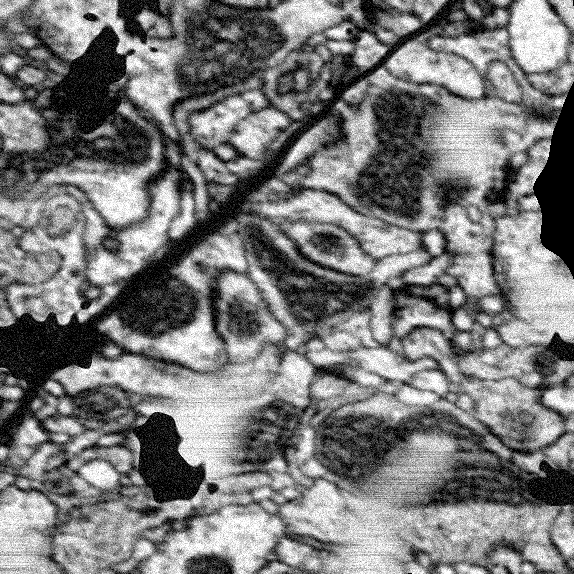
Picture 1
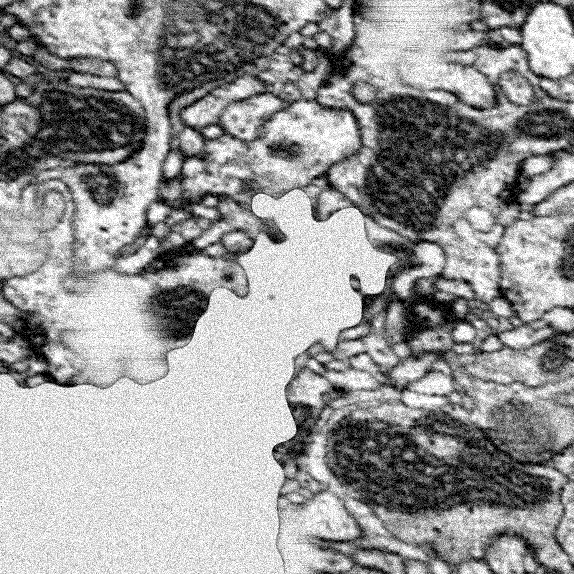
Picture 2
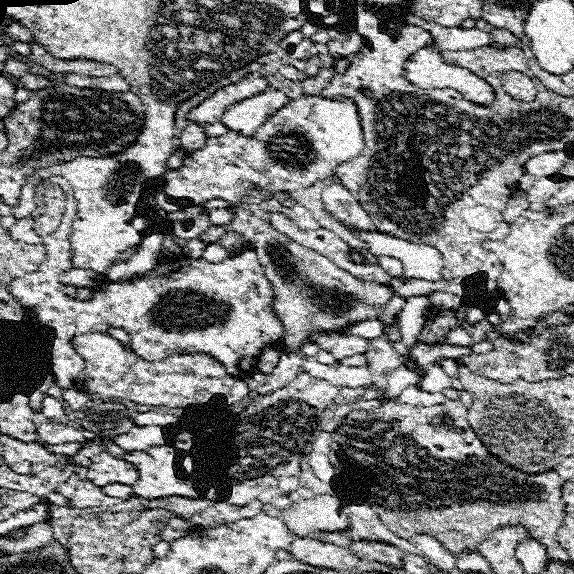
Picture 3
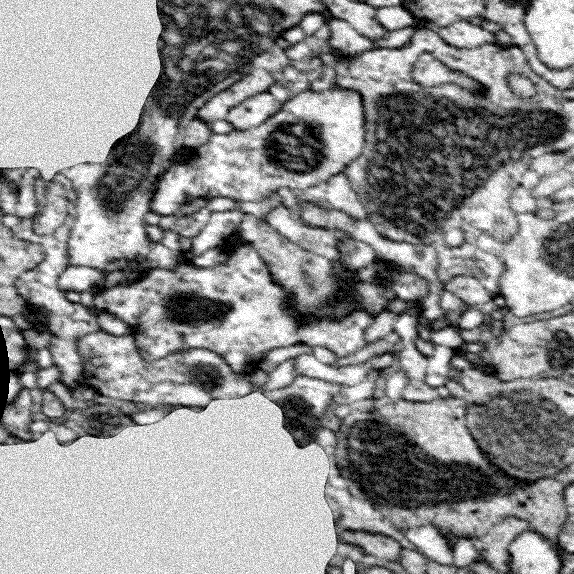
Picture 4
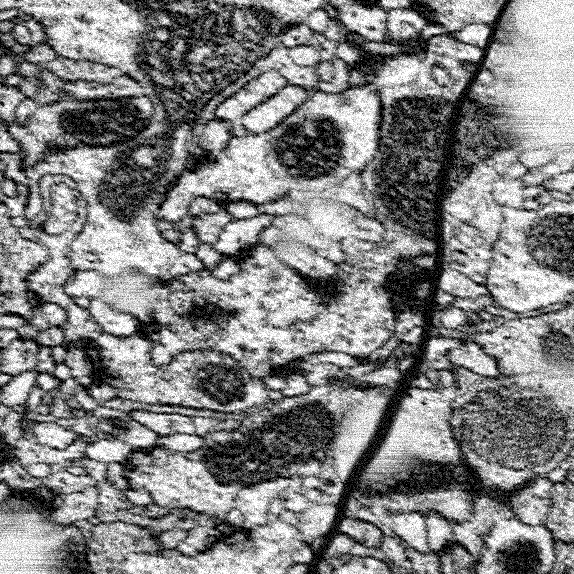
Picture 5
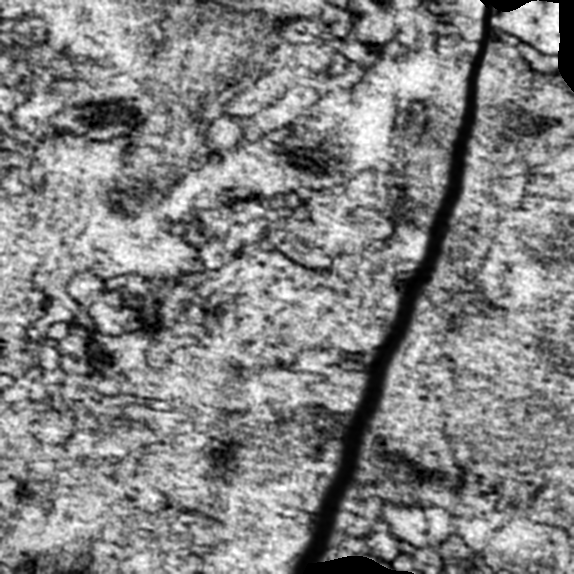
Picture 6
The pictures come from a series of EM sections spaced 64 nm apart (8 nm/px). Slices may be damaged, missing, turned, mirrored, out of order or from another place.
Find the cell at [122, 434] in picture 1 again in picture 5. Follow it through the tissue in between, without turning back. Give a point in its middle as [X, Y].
[183, 443]

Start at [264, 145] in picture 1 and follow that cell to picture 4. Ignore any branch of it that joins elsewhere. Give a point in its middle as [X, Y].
[253, 113]

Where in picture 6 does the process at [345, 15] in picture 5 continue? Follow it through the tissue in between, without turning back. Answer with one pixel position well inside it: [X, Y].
[379, 28]

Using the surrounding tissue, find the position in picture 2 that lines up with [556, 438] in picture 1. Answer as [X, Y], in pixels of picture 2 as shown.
[558, 440]

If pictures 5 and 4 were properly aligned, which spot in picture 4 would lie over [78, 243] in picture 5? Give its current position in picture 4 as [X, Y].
[71, 240]

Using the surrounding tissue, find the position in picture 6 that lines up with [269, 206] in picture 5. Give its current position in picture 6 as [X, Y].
[274, 205]

